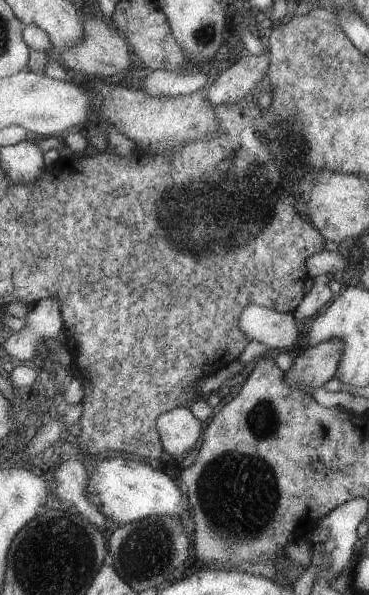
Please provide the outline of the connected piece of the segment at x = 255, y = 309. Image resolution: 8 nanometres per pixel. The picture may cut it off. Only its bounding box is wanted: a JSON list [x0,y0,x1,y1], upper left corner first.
[240,306,298,352]

